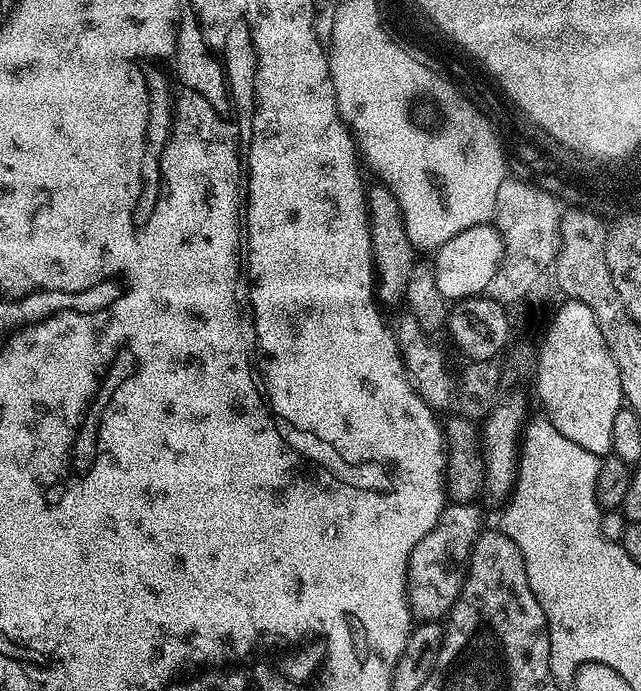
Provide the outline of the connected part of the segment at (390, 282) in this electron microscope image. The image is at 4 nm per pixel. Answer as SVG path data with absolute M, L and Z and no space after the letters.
M383 186L369 187L366 192L368 222L372 229L372 262L374 265L374 292L381 305L389 304L396 308L405 303L408 295L408 279L417 263L417 249L408 239L404 229L404 219L400 207L388 188Z

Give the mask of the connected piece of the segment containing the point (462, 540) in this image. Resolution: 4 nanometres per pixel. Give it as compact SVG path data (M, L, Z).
M456 506L445 511L440 523L408 556L408 608L417 621L443 621L452 610L452 604L460 597L460 587L464 584L468 558L472 555L472 545L482 531L480 512L476 506Z

